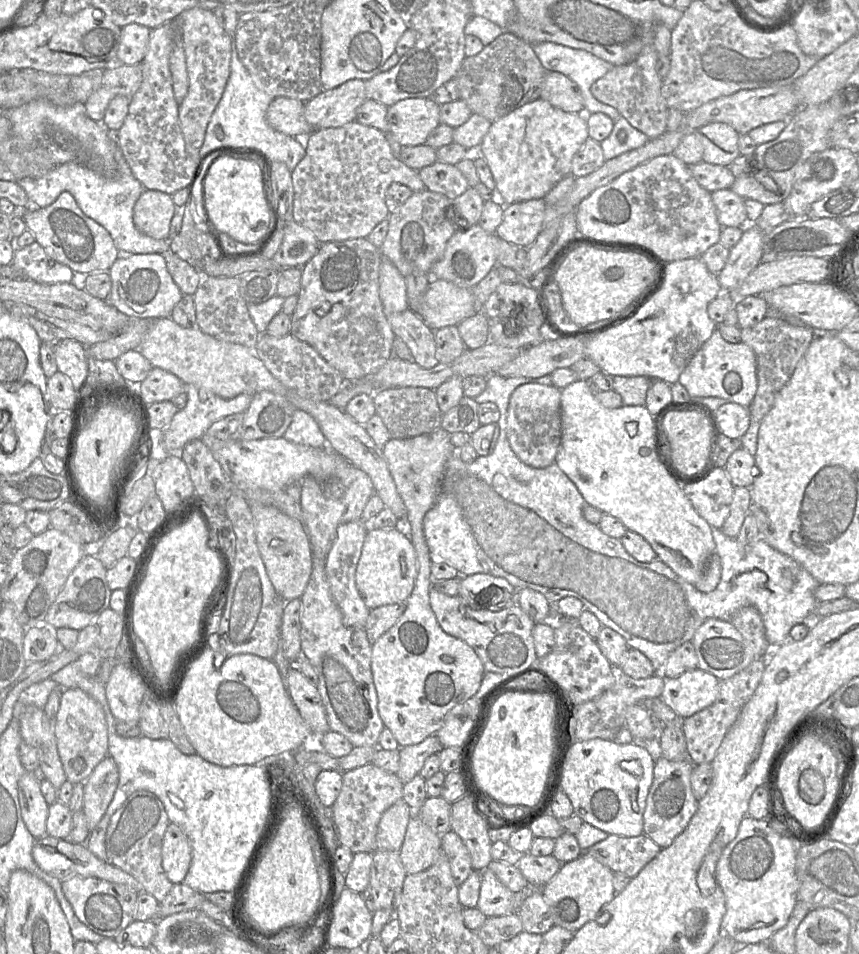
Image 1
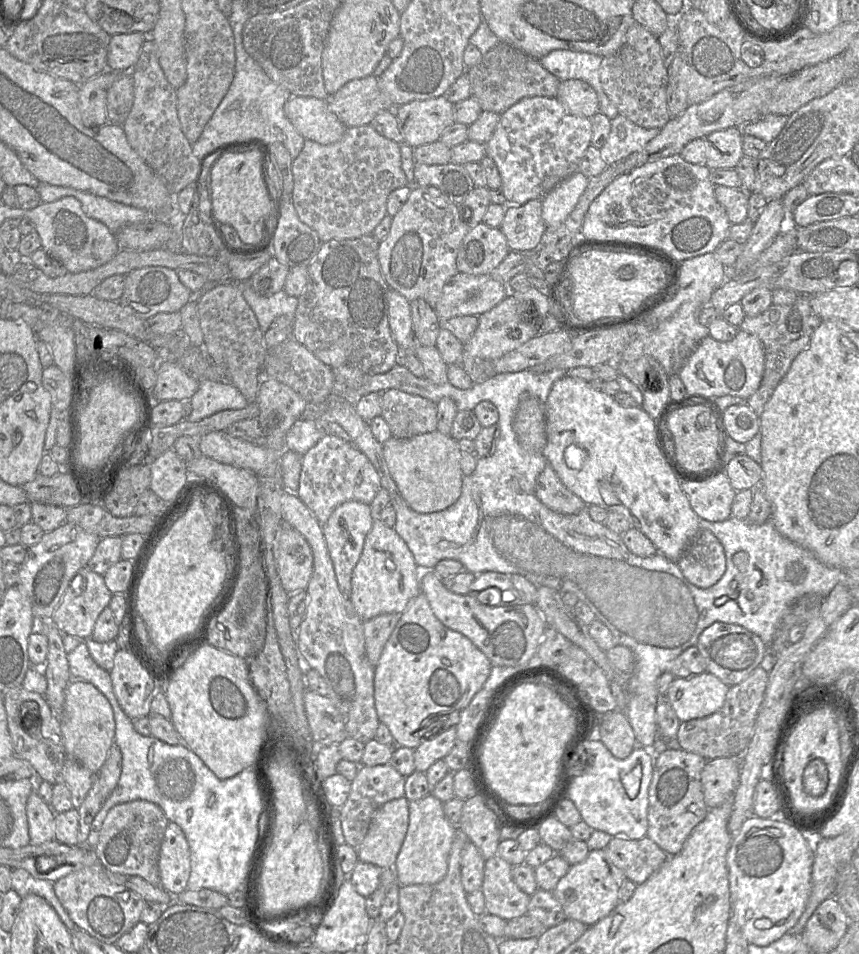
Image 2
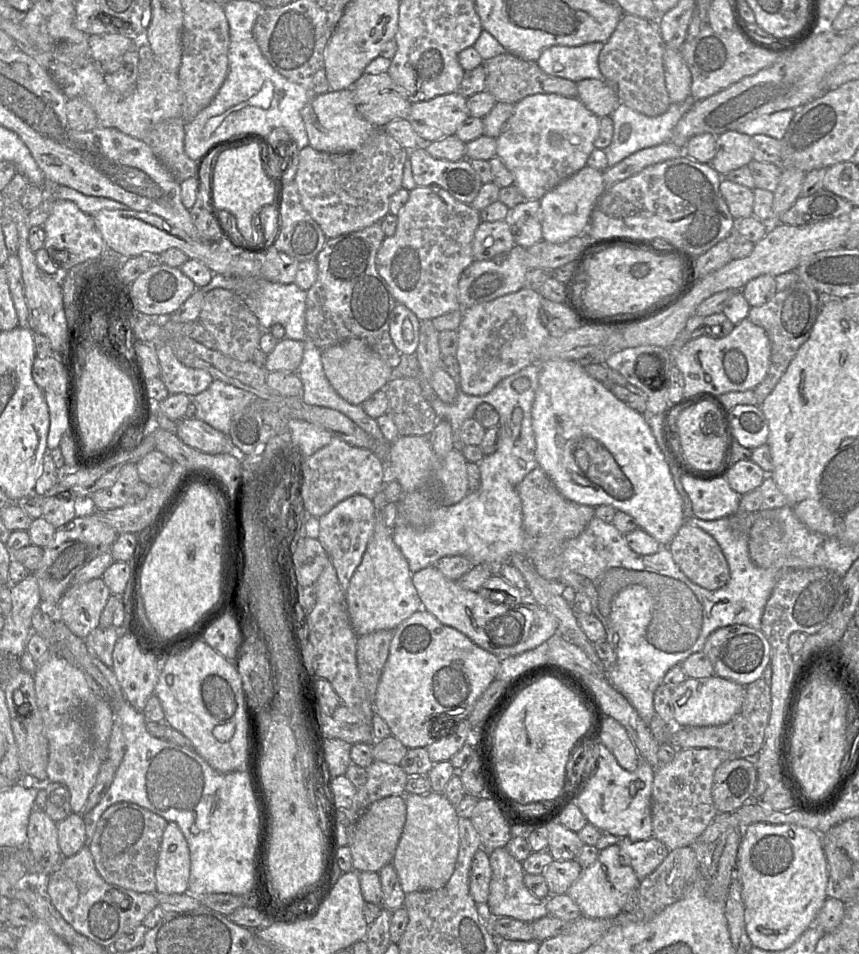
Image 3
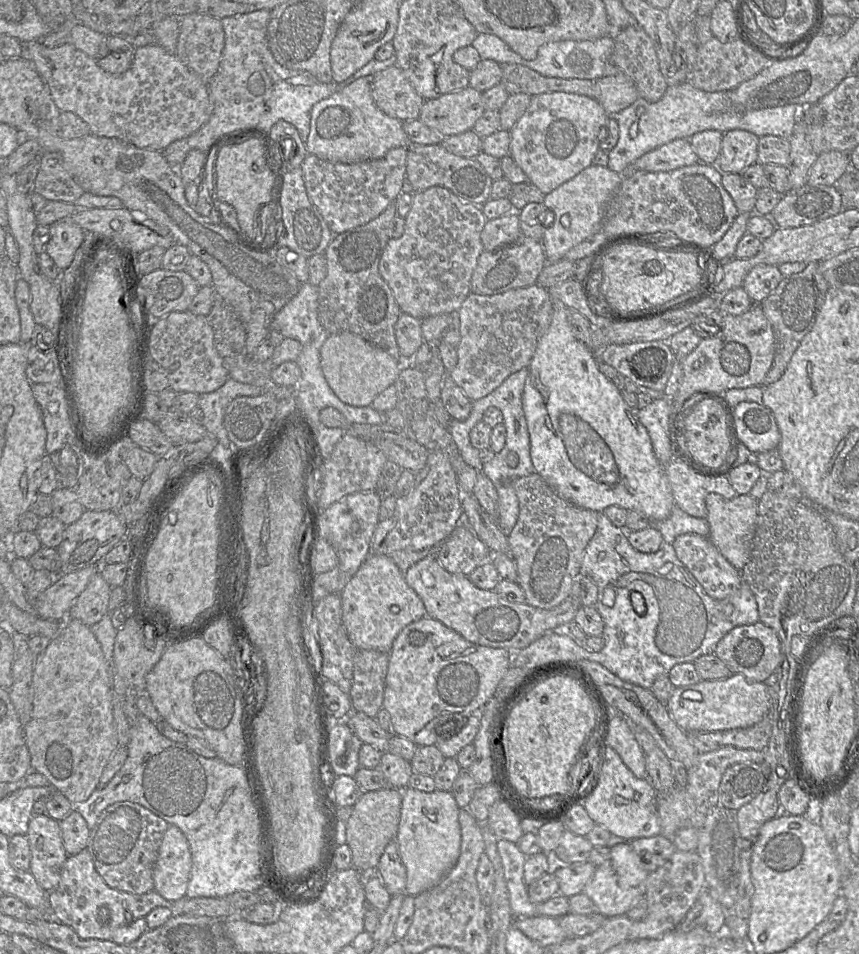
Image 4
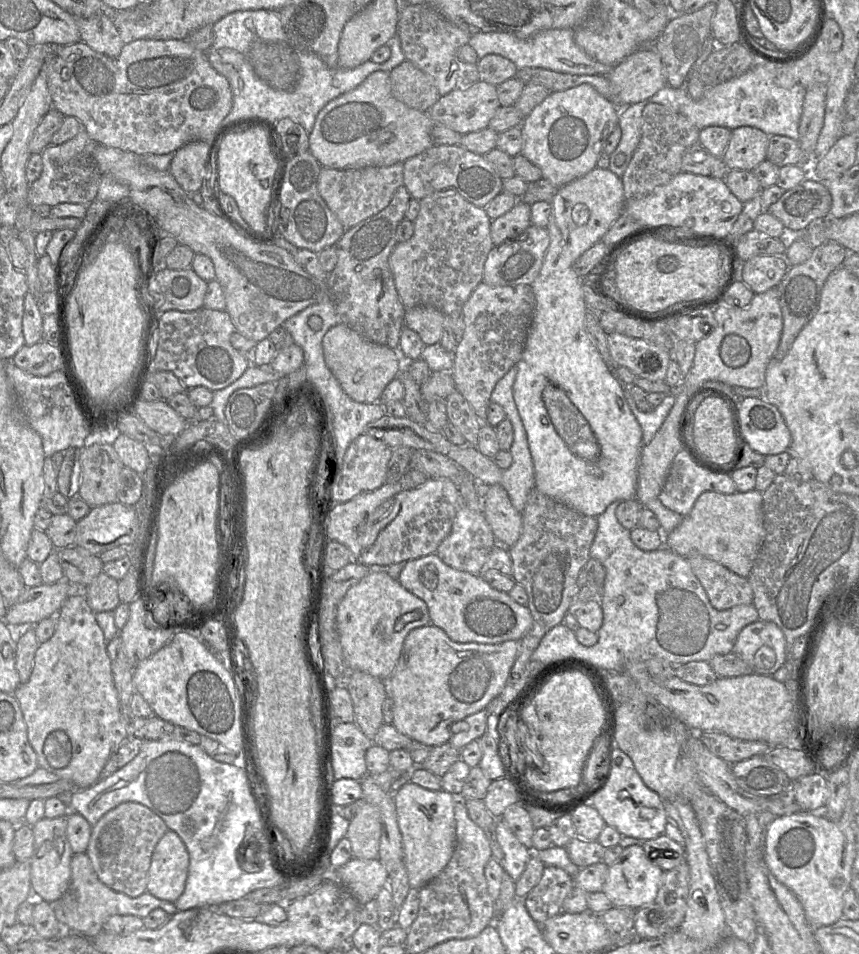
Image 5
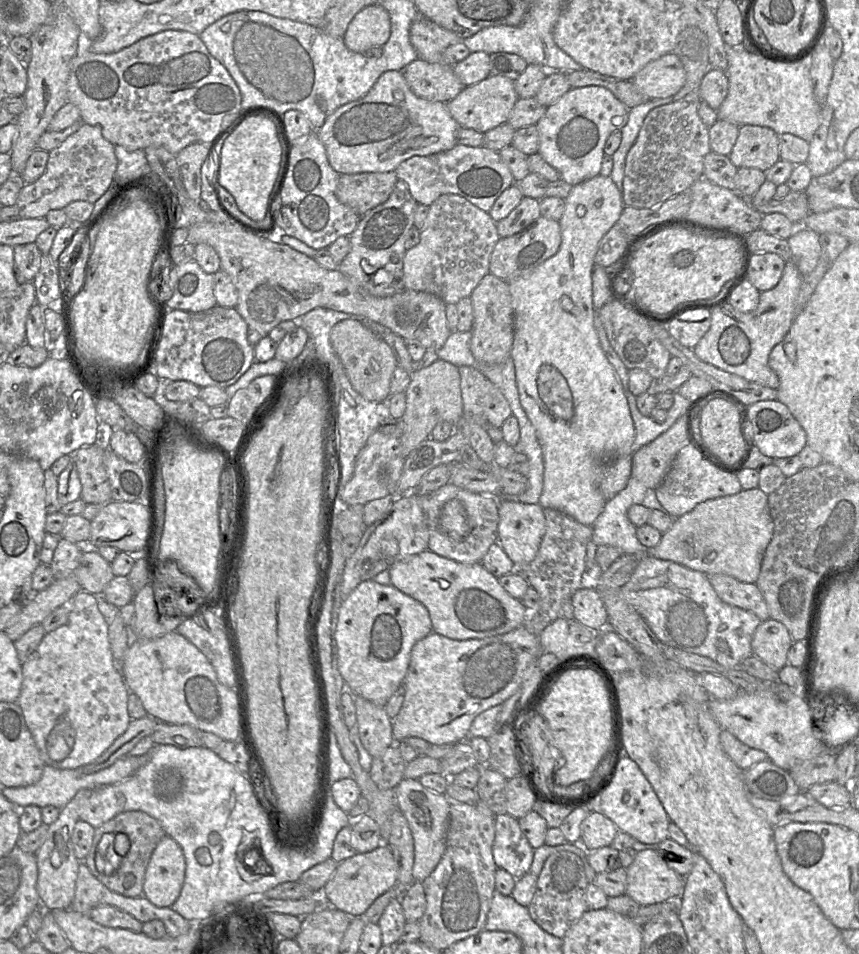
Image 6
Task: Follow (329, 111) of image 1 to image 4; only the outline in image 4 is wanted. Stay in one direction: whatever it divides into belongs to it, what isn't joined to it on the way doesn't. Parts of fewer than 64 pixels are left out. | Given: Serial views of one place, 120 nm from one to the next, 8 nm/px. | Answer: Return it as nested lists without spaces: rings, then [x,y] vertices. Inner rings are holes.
[[[396,64],[371,77],[371,92],[376,106],[386,115],[400,121],[419,119],[425,99],[416,92],[404,71]]]

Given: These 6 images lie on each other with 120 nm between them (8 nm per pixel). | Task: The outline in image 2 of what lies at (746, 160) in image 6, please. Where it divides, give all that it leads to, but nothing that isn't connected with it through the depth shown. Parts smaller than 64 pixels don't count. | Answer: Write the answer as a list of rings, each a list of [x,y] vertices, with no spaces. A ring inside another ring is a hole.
[[[731,127],[715,131],[706,139],[706,165],[709,169],[734,169],[743,153],[743,131]]]

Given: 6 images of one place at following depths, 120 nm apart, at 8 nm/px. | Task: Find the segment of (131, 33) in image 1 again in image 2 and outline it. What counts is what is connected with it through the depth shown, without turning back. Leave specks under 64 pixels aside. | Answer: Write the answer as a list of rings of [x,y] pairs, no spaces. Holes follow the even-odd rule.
[[[141,32],[111,36],[107,51],[107,68],[116,73],[131,72],[137,63],[146,36]]]

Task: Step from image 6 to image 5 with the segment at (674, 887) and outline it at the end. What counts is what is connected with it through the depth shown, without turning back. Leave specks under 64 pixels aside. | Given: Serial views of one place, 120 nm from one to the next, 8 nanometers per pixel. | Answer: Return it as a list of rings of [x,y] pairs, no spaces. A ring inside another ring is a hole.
[[[639,845],[625,847],[620,858],[608,868],[608,874],[602,891],[613,904],[613,907],[628,907],[637,909],[654,903],[663,870],[654,865]]]

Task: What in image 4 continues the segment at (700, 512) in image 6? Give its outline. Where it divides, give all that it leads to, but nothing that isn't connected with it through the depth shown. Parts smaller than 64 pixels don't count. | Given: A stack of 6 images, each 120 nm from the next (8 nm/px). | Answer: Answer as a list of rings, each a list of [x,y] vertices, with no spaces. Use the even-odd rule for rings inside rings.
[[[709,493],[705,498],[705,503],[709,540],[737,570],[741,571],[750,556],[757,524],[758,500],[750,494],[736,495],[732,499],[725,499],[719,494]]]

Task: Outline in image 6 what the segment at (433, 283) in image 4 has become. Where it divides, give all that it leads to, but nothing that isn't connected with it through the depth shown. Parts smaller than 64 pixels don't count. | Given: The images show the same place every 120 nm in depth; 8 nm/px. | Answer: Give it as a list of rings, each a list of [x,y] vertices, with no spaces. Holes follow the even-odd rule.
[[[456,194],[439,196],[430,206],[420,241],[403,258],[404,289],[433,294],[446,304],[470,297],[488,274],[491,253],[500,239],[496,222],[488,212]]]

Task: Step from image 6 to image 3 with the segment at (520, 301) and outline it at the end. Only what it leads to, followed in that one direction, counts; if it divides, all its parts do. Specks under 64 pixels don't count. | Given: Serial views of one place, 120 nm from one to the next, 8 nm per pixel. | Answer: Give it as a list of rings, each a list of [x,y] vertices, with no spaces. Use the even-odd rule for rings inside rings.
[[[584,166],[548,191],[539,200],[542,209],[542,239],[550,243],[563,243],[583,234],[589,225],[592,211],[606,188],[602,171]],[[543,361],[532,407],[535,457],[555,488],[567,500],[596,508],[609,505],[632,516],[661,546],[669,546],[685,523],[683,501],[675,488],[669,465],[642,413],[619,400],[602,381],[590,376],[577,361]]]

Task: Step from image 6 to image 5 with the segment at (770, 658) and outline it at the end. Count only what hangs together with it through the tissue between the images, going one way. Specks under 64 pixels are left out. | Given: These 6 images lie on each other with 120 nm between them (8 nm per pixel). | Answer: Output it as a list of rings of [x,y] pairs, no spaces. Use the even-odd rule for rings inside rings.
[[[760,619],[740,631],[732,652],[761,675],[771,676],[787,661],[784,633],[775,623]]]

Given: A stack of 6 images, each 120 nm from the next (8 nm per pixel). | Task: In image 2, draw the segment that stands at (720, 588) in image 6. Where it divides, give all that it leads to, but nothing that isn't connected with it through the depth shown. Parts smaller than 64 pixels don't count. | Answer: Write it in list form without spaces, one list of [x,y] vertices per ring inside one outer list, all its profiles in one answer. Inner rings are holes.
[[[700,529],[678,559],[677,565],[691,584],[709,588],[725,573],[723,546],[711,531]]]

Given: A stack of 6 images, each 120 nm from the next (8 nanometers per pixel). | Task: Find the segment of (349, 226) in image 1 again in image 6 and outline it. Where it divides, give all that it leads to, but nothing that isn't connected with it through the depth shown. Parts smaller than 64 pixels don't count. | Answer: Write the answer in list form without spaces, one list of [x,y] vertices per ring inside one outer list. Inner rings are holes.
[[[395,171],[340,174],[336,196],[362,217],[389,198],[397,180]]]

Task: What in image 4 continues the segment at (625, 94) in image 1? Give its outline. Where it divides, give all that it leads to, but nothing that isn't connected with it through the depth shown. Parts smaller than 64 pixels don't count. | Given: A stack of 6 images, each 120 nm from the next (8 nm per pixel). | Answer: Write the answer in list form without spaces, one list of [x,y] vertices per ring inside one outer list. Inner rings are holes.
[[[631,25],[613,36],[614,50],[610,63],[619,67],[633,80],[639,97],[650,103],[659,101],[668,88],[667,82],[660,71],[654,44],[647,33],[638,25]]]

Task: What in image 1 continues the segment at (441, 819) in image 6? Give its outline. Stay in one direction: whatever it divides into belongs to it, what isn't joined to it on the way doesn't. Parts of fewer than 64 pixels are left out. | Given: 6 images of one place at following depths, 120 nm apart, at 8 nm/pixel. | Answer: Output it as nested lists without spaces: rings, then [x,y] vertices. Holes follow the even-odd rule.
[[[412,811],[400,849],[401,862],[406,873],[415,874],[428,869],[442,852],[441,835],[424,824],[417,812]]]

